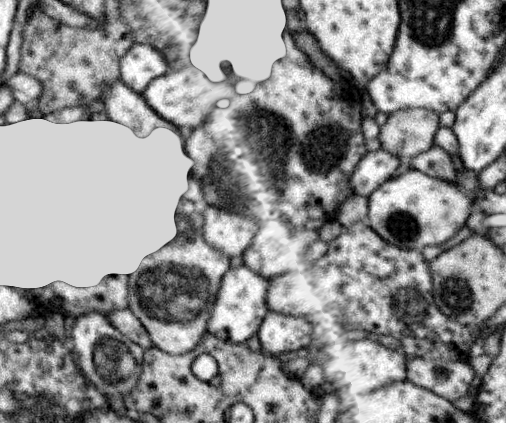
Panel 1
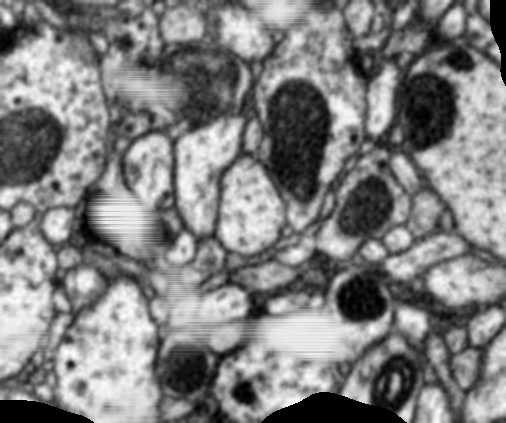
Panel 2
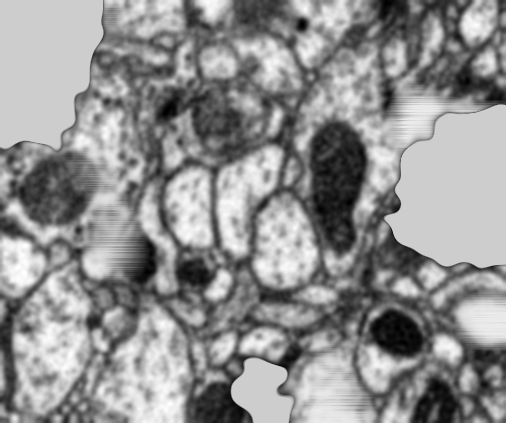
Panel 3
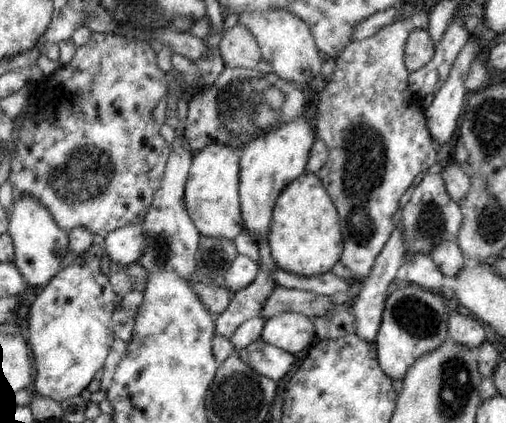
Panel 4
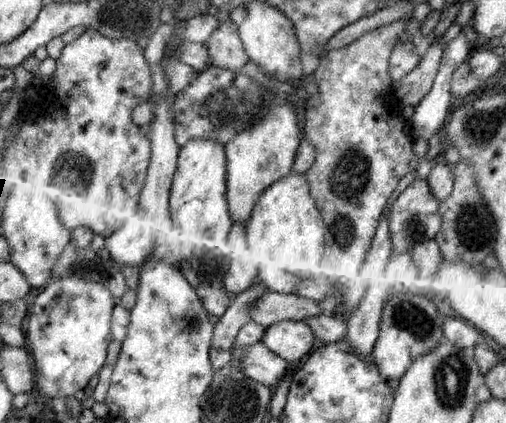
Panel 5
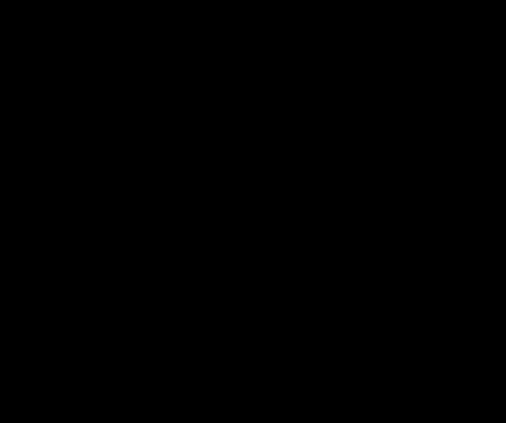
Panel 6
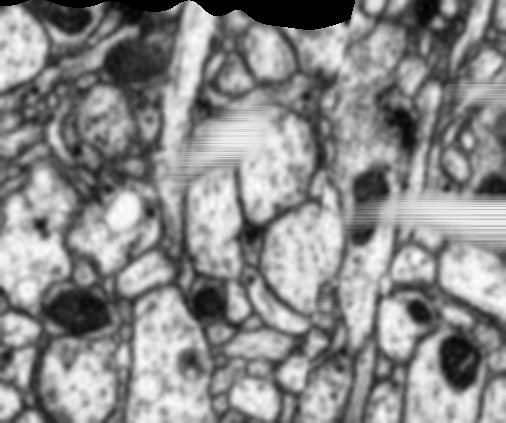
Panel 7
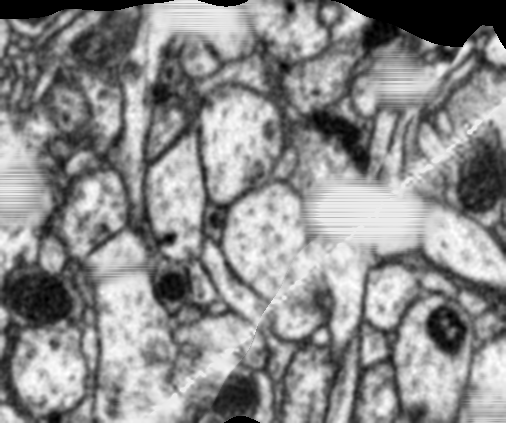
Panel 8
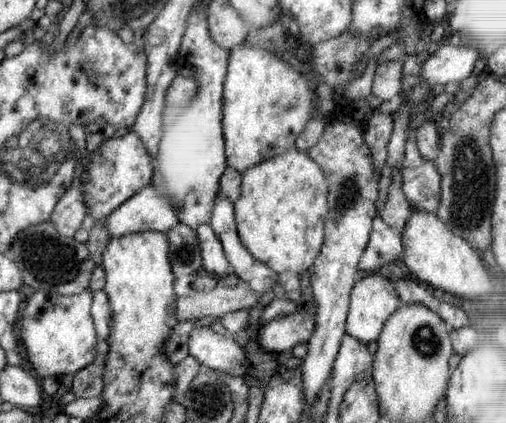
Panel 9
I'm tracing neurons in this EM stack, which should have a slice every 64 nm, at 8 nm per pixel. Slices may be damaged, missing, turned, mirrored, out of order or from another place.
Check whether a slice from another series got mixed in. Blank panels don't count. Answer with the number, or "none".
1

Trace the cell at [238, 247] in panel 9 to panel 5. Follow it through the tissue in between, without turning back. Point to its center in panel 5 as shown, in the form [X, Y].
[275, 280]

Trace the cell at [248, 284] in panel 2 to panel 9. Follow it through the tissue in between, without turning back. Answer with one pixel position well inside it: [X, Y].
[222, 301]

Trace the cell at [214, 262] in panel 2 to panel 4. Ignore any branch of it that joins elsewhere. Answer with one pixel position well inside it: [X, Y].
[247, 304]

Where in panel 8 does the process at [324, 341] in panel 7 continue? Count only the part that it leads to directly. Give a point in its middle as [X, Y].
[293, 323]

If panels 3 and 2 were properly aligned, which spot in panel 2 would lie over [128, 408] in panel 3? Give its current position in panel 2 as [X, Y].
[90, 367]

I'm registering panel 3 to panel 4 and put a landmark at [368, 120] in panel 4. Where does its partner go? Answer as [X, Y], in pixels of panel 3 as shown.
[345, 130]

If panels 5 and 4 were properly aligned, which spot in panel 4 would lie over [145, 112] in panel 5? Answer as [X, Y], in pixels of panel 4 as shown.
[159, 110]

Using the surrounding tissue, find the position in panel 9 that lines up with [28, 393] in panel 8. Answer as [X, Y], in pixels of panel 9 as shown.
[35, 356]

